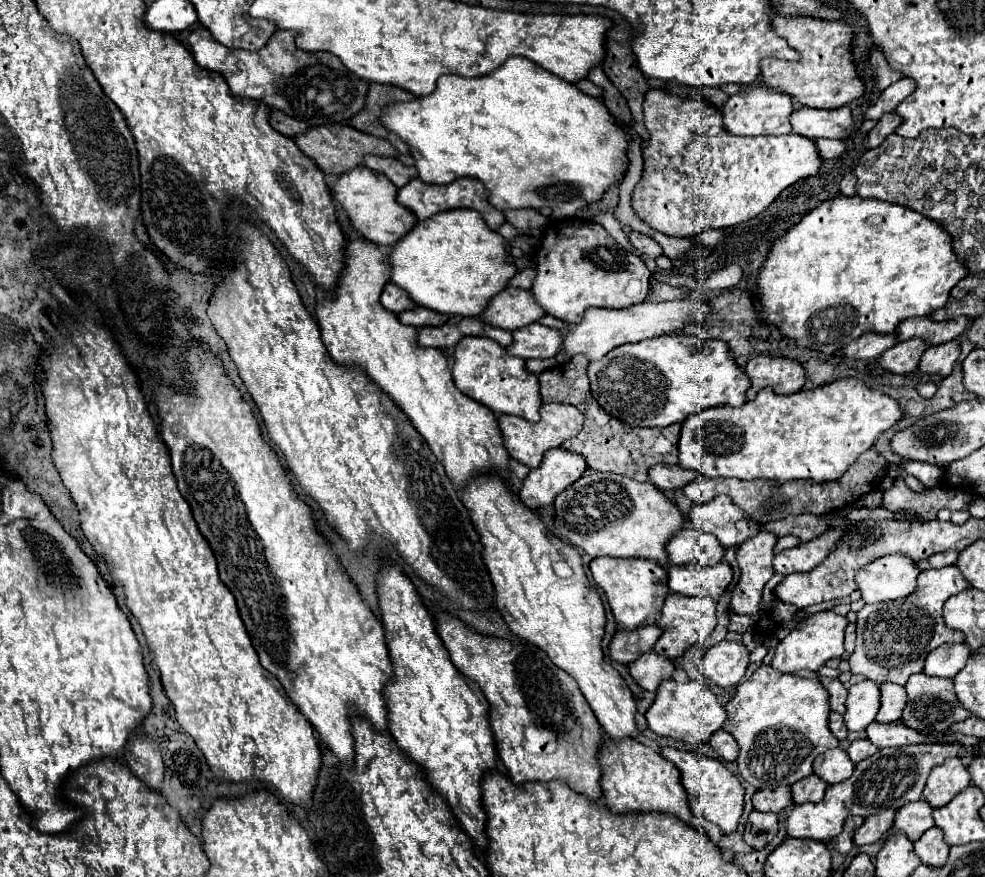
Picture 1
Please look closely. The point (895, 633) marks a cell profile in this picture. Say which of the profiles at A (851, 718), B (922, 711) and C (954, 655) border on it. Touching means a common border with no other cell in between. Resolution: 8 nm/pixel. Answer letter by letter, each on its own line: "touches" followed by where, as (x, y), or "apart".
A: touches (873, 681)
B: touches (911, 675)
C: touches (937, 647)

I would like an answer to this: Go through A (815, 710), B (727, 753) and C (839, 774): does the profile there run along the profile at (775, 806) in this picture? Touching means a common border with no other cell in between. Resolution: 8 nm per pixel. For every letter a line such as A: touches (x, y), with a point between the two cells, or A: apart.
A: touches (773, 788)
B: apart
C: apart

